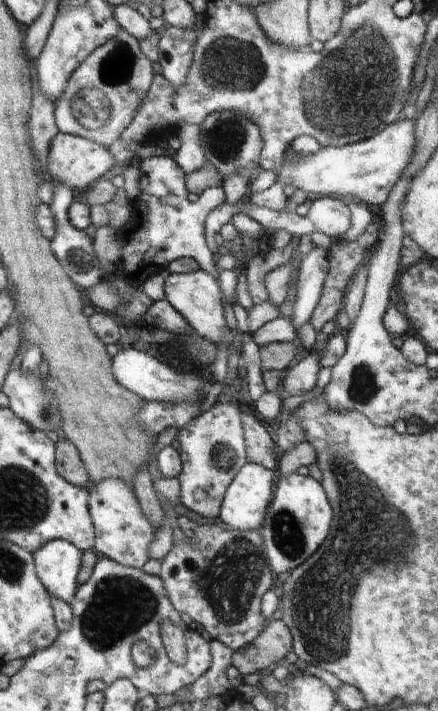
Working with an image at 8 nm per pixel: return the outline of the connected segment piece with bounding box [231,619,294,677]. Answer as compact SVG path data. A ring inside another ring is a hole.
M272 619L254 644L250 644L250 648L238 648L233 652L231 665L241 677L267 672L292 650L293 644L290 630L283 620Z

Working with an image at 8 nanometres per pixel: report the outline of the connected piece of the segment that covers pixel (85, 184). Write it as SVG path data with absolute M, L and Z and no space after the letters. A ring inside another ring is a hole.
M61 132L52 142L48 172L52 174L53 181L62 182L62 184L66 184L66 186L70 186L77 191L86 191L92 184L98 182L102 176L104 178L104 175L117 164L109 146L104 146L104 144L94 142L89 138Z

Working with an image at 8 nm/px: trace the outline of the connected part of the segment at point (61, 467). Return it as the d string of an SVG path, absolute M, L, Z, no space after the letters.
M68 438L58 440L56 444L58 472L72 484L89 488L92 484L91 474L80 449Z

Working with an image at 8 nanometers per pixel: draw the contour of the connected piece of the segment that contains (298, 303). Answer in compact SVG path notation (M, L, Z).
M312 245L310 252L301 258L297 295L291 316L296 331L311 319L314 308L320 300L328 268L328 251L322 250L320 246Z

